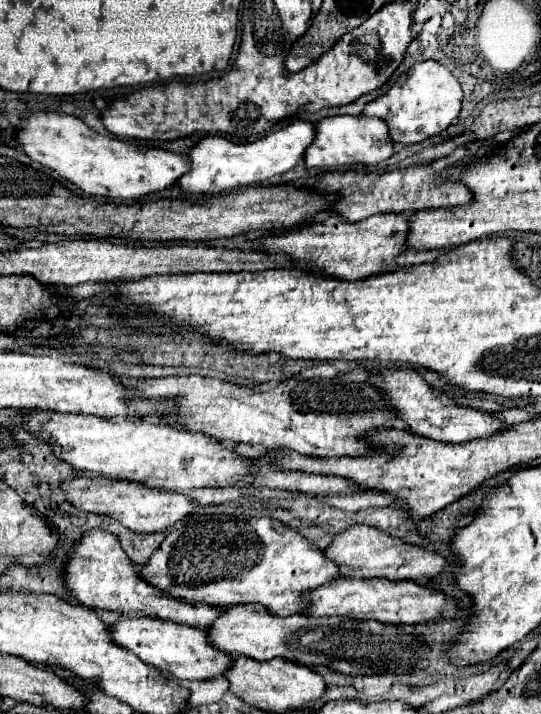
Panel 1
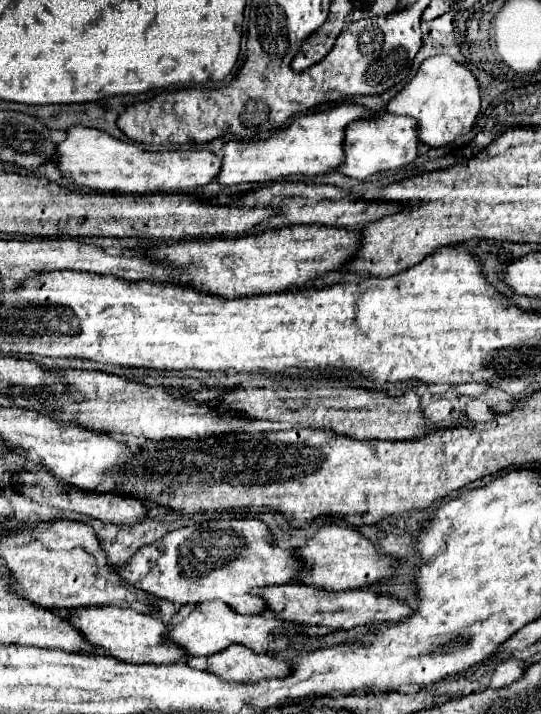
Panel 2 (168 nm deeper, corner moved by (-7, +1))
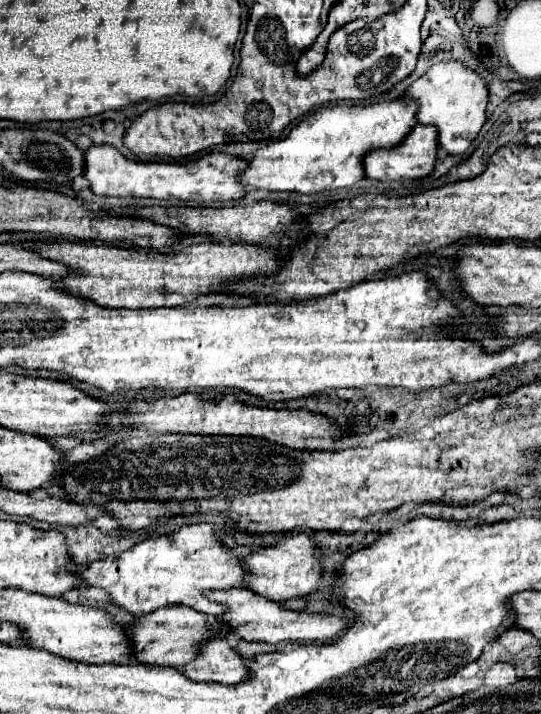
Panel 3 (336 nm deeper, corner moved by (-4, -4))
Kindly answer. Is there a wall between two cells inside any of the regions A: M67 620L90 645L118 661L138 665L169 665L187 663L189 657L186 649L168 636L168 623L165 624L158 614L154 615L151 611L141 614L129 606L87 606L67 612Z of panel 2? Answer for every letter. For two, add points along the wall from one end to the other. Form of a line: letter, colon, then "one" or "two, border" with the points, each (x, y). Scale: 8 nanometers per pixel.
A: one

